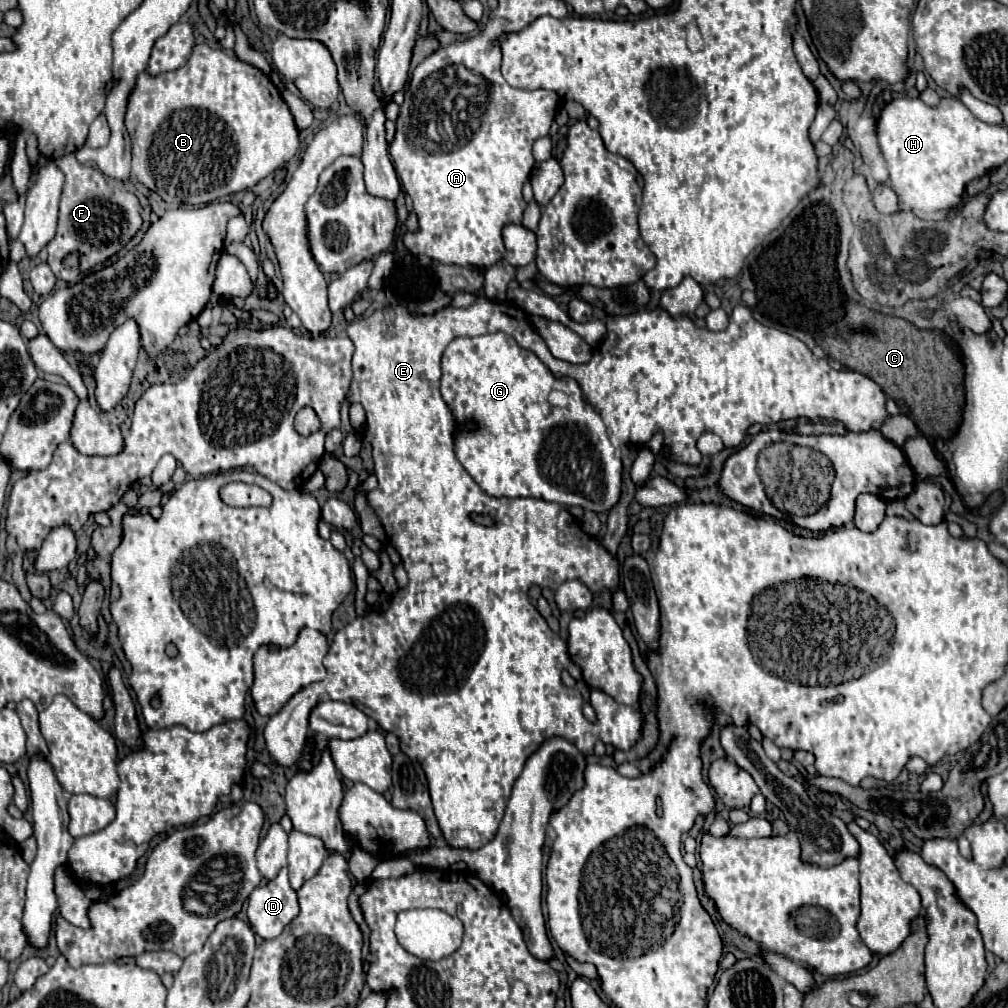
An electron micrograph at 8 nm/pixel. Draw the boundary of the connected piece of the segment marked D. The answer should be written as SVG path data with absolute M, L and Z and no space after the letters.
M281 868L279 874L255 888L247 900L249 904L249 924L255 934L269 940L277 938L283 928L299 914L297 892L289 884L287 868Z

